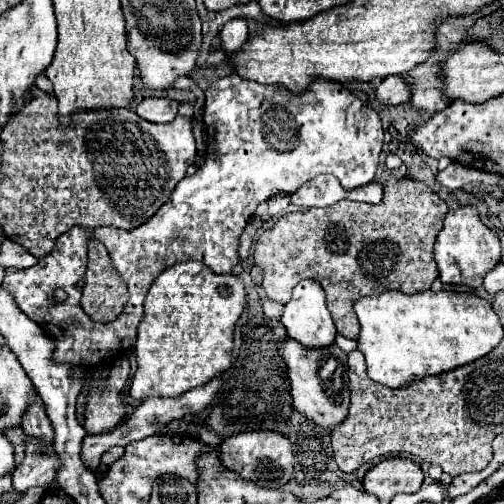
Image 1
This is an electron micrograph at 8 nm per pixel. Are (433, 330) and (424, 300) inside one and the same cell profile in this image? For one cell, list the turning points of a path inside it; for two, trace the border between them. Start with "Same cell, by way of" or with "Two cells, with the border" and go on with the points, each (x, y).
Same cell, by way of (442, 309)

